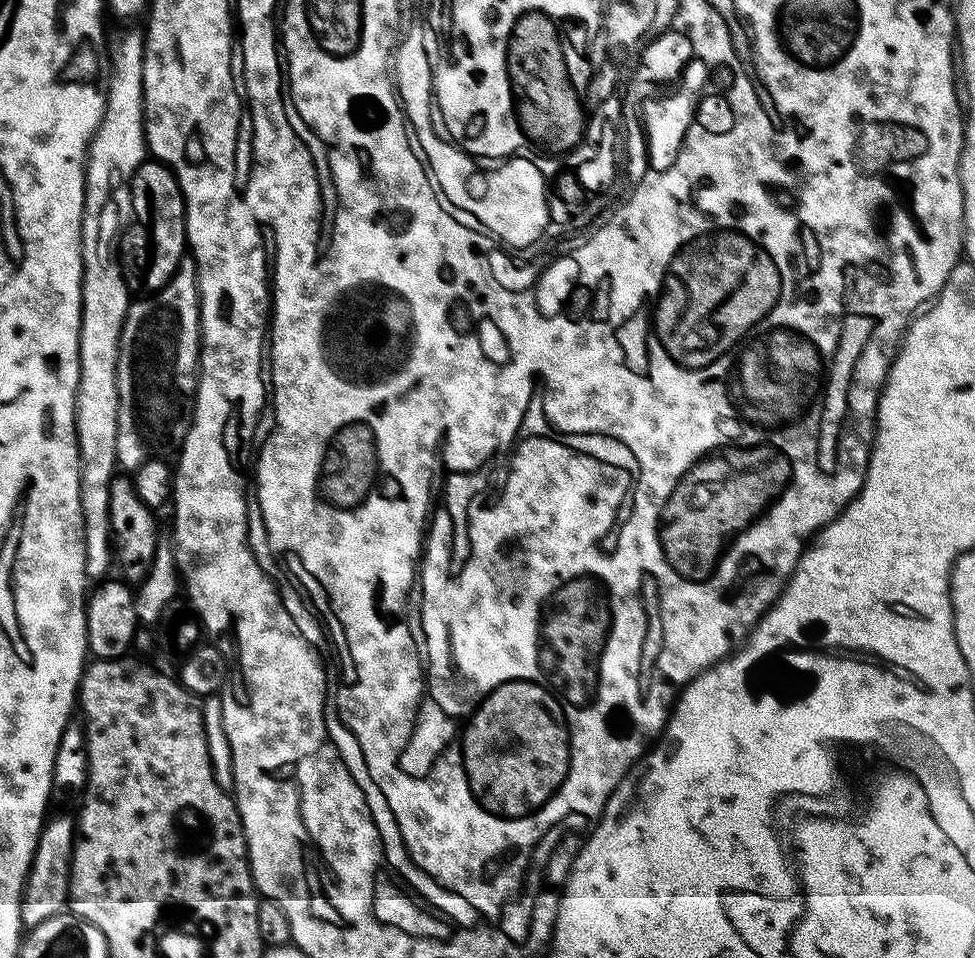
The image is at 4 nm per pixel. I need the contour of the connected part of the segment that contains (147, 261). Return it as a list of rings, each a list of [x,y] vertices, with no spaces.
[[[145,160],[132,175],[131,202],[133,217],[139,219],[148,232],[150,250],[146,258],[124,268],[124,280],[134,294],[160,291],[183,261],[187,236],[185,234],[184,196],[180,184],[167,165],[157,160]]]

